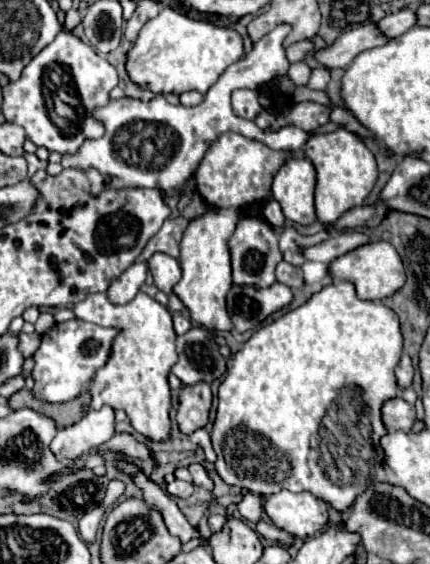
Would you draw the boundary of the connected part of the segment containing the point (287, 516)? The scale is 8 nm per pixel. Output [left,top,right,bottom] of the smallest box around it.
[263,490,329,540]

